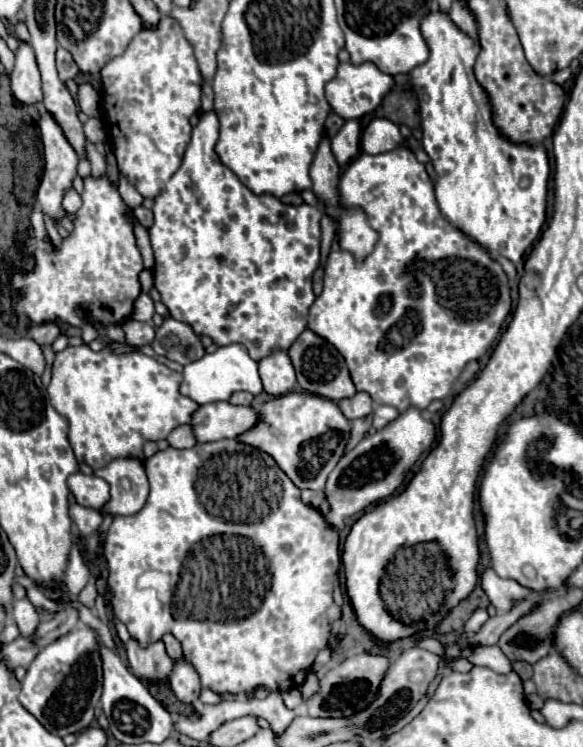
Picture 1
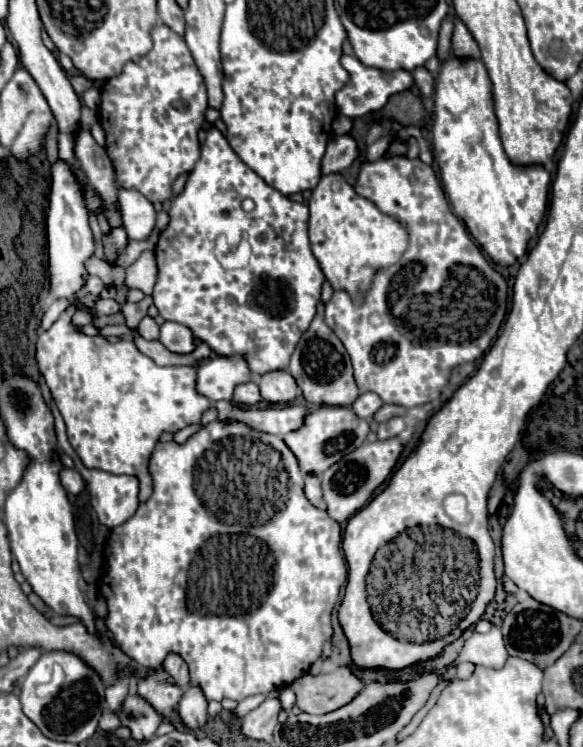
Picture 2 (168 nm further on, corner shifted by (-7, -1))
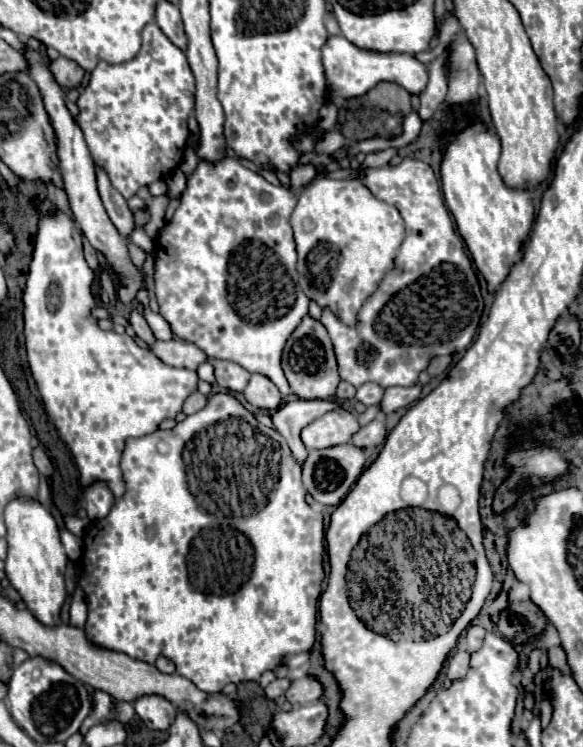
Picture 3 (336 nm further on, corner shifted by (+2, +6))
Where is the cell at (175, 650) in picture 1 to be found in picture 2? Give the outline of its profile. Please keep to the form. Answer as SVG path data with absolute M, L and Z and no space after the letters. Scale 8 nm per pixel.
M170 654L170 656L164 660L162 668L172 676L172 680L174 680L174 682L184 690L184 692L190 688L188 666L186 666L186 662L184 662L178 654Z

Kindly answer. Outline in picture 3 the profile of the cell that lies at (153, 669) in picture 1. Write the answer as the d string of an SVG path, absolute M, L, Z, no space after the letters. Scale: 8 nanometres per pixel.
M141 695L133 701L133 707L137 711L137 717L153 731L169 729L177 713L177 707L161 695Z

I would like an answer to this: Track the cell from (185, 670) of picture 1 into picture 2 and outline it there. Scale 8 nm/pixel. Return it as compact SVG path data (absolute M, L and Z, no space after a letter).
M190 686L184 692L184 696L180 700L180 706L178 706L178 714L180 714L182 724L186 728L190 728L190 730L202 728L206 724L206 720L208 720L206 706L208 706L208 702L206 702L202 690L196 688L196 686Z

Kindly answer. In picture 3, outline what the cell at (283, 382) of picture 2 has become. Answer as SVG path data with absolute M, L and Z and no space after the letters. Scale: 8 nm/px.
M251 375L251 381L247 385L247 389L243 391L243 397L253 405L253 407L259 407L259 409L267 409L267 411L273 411L281 405L281 393L277 389L277 385L265 377L265 375Z

